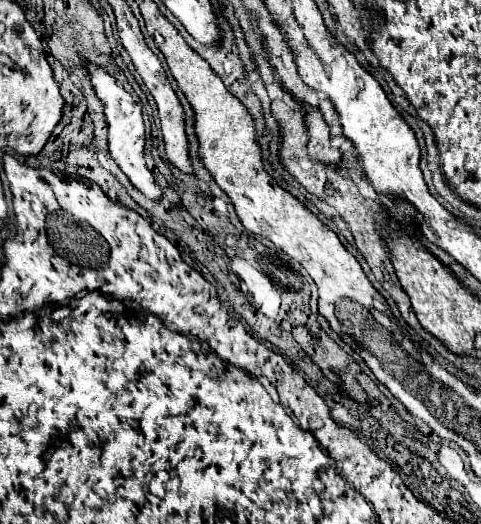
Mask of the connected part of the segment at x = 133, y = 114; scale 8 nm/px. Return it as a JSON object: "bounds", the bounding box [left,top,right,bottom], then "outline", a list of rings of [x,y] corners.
{"bounds":[87,64,163,200],"outline":[[[89,64],[87,68],[89,68],[91,80],[93,80],[93,88],[95,88],[99,100],[105,104],[105,118],[107,118],[107,124],[109,124],[109,152],[111,152],[111,158],[117,162],[117,166],[125,172],[125,176],[131,180],[131,184],[139,192],[143,192],[149,200],[159,200],[163,196],[163,188],[155,182],[151,170],[145,164],[145,152],[143,152],[145,126],[143,126],[143,116],[141,116],[139,104],[105,70],[101,70],[99,66],[93,66],[93,64]]]}

